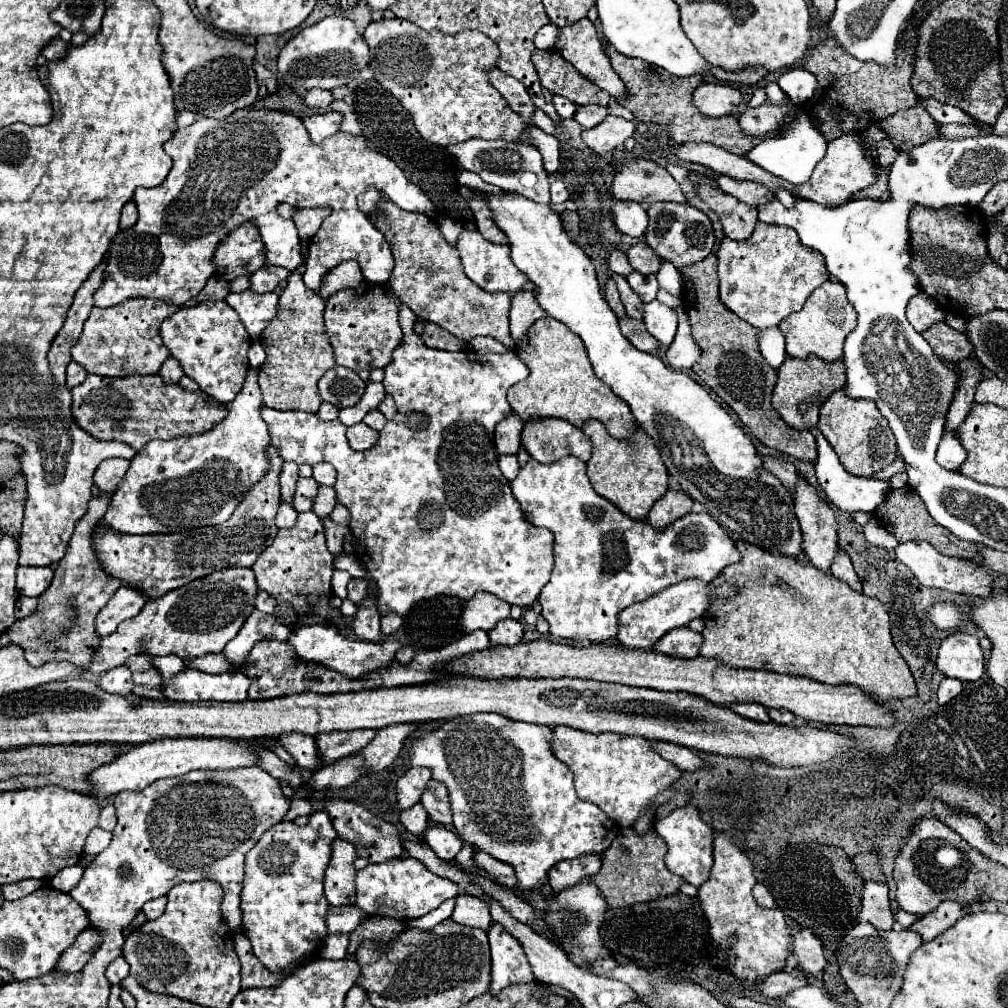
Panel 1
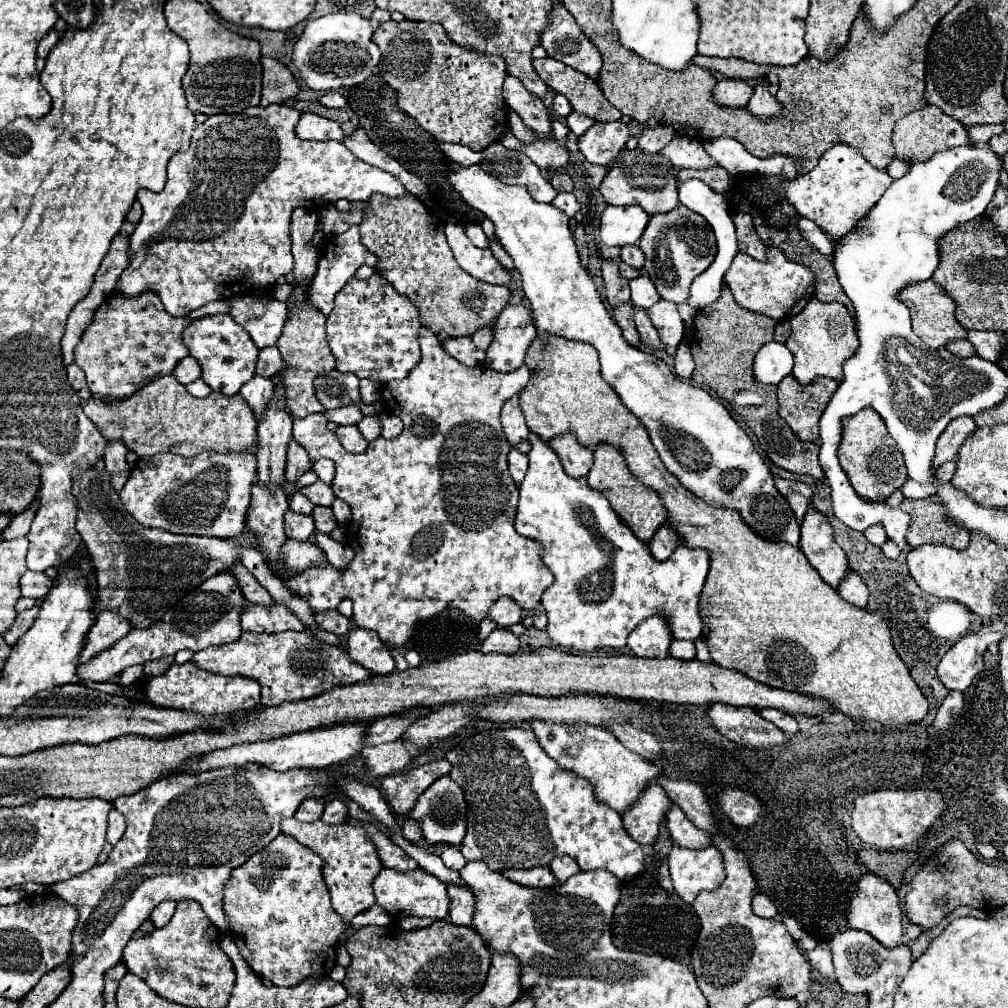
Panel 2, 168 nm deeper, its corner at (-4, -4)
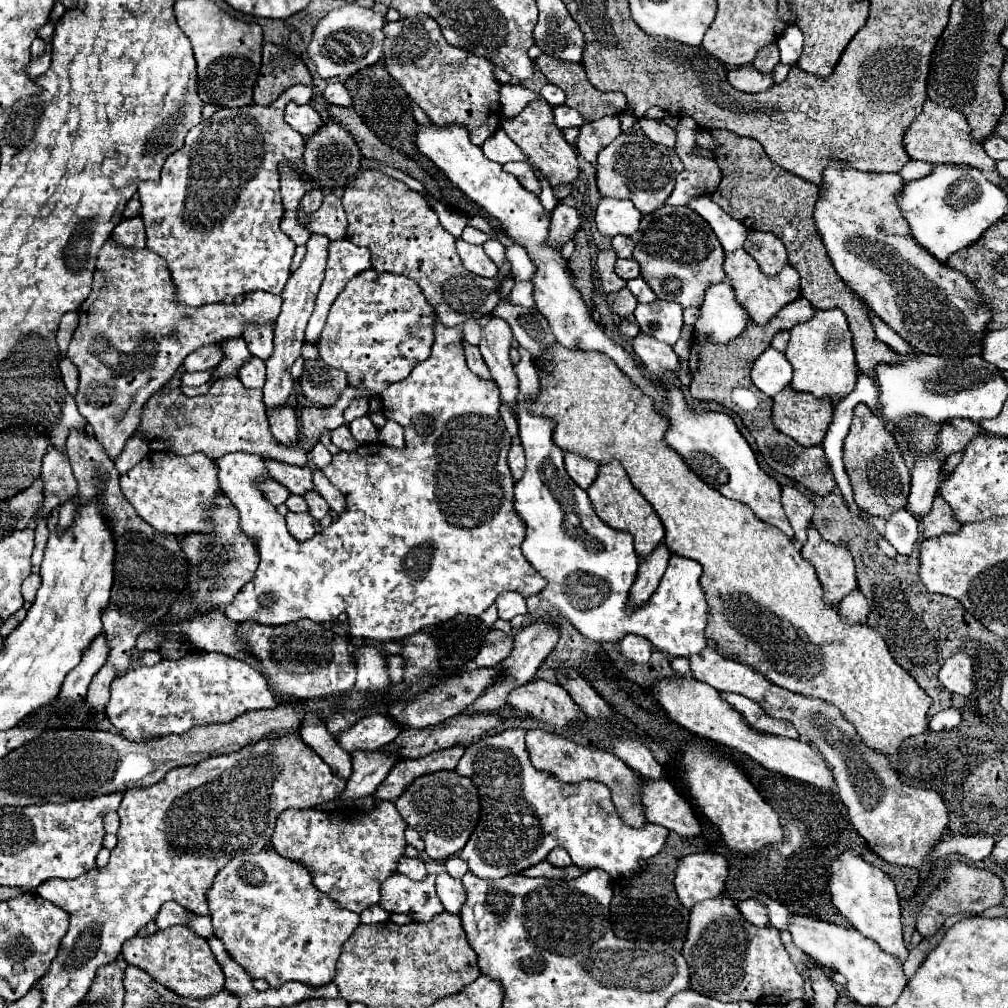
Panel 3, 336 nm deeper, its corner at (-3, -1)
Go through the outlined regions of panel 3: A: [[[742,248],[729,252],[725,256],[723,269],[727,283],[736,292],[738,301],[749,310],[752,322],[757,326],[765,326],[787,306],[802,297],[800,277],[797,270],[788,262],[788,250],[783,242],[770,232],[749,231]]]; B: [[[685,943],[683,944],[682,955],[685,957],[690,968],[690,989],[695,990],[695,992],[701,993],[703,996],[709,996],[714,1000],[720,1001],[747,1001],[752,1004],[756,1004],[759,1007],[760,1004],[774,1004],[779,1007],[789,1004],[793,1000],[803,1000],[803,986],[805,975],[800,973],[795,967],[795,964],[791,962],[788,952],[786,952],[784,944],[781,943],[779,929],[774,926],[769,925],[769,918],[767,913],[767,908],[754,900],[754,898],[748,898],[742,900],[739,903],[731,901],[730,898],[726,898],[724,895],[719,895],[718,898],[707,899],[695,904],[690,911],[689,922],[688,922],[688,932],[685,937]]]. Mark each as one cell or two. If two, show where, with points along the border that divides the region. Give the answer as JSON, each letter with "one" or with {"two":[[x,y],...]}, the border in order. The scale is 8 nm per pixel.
{"A":{"two":[[742,248],[767,275],[776,275],[788,265]]},"B":{"two":[[737,903],[738,912],[747,921],[759,926],[768,925]]}}

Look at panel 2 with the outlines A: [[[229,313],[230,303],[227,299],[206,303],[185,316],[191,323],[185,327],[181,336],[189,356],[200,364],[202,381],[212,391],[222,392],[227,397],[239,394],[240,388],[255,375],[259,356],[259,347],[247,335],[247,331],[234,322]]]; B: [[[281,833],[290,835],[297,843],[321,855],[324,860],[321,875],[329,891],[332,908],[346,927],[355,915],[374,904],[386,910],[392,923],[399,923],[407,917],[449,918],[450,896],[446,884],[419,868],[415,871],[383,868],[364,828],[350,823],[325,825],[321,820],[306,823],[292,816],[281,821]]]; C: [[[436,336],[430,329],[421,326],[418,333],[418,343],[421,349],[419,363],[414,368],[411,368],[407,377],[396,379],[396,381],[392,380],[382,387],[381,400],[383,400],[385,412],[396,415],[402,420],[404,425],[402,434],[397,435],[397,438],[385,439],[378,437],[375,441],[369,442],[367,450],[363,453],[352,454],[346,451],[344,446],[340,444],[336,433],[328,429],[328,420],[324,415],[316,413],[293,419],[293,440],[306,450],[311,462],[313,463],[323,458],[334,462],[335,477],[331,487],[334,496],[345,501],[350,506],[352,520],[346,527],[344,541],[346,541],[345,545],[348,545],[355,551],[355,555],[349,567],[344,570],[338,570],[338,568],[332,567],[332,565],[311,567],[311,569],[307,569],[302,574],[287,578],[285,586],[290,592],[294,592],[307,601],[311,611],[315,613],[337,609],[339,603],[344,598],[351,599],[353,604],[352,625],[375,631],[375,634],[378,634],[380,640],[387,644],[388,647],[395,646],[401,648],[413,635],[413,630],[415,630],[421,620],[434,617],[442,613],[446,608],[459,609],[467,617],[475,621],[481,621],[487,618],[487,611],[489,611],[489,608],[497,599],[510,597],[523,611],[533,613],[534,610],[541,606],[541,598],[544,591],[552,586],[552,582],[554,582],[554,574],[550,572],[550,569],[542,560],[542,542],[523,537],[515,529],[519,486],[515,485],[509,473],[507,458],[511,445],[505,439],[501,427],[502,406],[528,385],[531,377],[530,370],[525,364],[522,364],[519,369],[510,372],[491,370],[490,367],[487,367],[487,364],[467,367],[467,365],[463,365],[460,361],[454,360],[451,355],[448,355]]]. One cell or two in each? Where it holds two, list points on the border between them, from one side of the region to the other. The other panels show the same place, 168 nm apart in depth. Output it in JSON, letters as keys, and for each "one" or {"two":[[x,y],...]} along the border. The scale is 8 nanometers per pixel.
{"A":{"two":[[228,314],[226,312],[206,314],[191,321]]},"B":{"two":[[383,868],[375,875],[371,882],[375,903]]},"C":"one"}

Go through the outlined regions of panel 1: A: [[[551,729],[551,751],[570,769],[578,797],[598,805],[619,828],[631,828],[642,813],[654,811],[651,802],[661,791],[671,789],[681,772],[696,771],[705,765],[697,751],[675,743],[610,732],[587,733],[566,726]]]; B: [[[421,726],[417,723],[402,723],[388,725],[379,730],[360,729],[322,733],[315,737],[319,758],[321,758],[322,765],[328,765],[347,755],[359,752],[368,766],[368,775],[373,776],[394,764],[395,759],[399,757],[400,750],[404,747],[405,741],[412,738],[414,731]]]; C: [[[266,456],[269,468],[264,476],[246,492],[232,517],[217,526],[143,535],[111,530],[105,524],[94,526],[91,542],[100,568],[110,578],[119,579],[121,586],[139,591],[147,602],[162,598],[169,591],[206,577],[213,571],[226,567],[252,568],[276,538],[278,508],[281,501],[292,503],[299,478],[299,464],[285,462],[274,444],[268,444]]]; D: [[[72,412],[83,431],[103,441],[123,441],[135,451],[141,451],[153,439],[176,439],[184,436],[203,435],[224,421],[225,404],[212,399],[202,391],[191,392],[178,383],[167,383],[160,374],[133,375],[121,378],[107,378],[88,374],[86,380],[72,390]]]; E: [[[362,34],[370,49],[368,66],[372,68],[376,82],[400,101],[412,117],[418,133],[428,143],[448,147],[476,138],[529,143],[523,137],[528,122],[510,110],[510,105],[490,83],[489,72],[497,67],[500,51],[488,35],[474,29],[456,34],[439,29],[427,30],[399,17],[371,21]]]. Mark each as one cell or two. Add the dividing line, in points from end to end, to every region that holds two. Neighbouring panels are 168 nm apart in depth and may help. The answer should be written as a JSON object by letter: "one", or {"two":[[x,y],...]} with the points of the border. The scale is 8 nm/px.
{"A":{"two":[[650,741],[649,745],[654,750],[672,762],[681,771]]},"B":{"two":[[377,730],[373,739],[359,752]]},"C":{"two":[[284,461],[278,477],[282,500]]},"D":"one","E":"one"}

